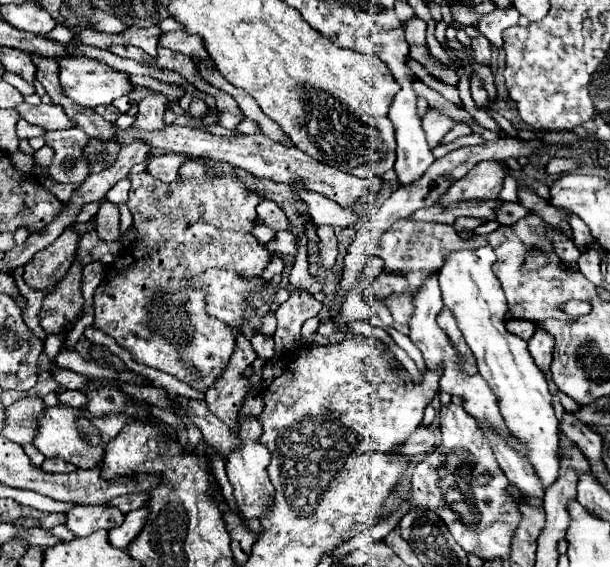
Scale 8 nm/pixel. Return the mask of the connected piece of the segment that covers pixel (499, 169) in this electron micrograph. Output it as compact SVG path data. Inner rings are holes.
M480 161L472 167L472 171L456 181L448 193L438 201L438 205L446 207L458 201L490 201L496 199L506 179L506 167L502 161Z

